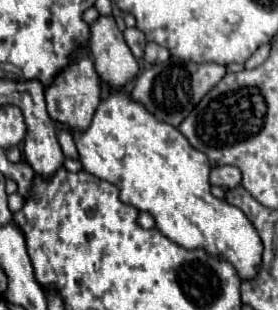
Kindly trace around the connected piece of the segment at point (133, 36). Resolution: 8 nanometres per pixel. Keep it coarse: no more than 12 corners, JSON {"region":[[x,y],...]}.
{"region":[[137,27],[125,29],[131,53],[141,59],[147,39]]}

